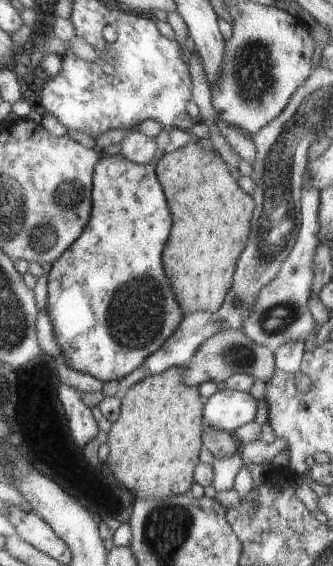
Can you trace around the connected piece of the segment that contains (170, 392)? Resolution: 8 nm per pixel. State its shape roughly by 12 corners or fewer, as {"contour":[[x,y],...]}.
{"contour":[[185,366],[121,400],[105,463],[136,498],[189,494],[205,401]]}

